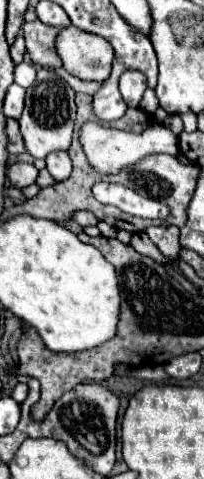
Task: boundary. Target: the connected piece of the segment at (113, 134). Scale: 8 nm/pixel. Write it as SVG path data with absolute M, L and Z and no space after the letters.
M87 122L87 126L81 128L81 144L83 144L83 150L87 154L89 164L95 170L99 170L101 174L115 174L121 168L135 164L137 160L141 160L147 154L159 154L159 152L165 152L165 154L171 154L171 156L179 154L177 136L161 124L147 128L143 134L133 134L133 132L125 132L125 130L105 128L97 122Z

